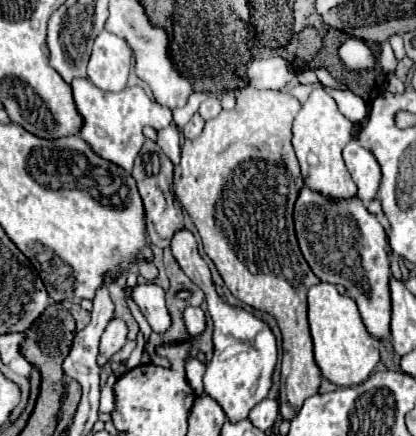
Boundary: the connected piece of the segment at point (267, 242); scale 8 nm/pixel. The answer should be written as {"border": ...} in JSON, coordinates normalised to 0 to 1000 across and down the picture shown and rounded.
{"border":[[[608,200],[570,204],[565,250],[531,255],[517,273],[493,282],[493,296],[478,314],[450,319],[440,328],[428,381],[433,401],[418,413],[421,447],[464,502],[483,539],[488,571],[517,603],[550,667],[589,700],[661,727],[675,755],[680,823],[671,933],[680,961],[704,961],[728,920],[767,897],[772,878],[772,856],[752,823],[752,787],[738,745],[738,667],[767,640],[728,594],[704,525],[704,466],[719,443],[719,420],[728,420],[714,360],[700,337],[700,282],[719,250],[724,236],[680,209],[623,209]]]}

